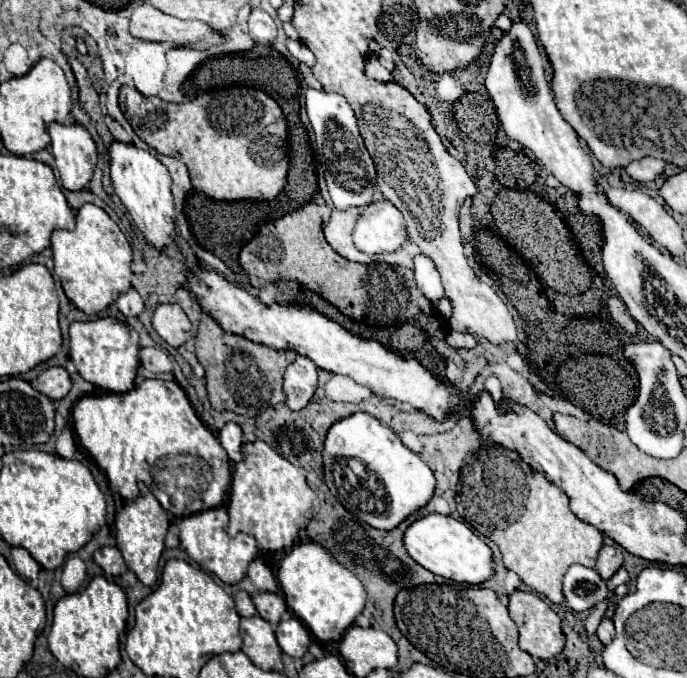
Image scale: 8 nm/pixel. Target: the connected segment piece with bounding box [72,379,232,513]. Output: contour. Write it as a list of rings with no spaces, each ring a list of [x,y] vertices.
[[[146,379],[140,387],[128,393],[82,397],[72,409],[72,423],[82,447],[106,471],[110,489],[124,499],[134,499],[138,495],[138,481],[150,477],[148,465],[154,465],[158,457],[176,453],[200,455],[214,471],[214,491],[204,491],[202,501],[188,501],[192,513],[218,507],[228,493],[232,477],[230,459],[220,441],[202,425],[176,381]]]

